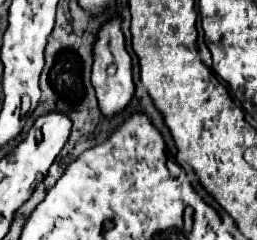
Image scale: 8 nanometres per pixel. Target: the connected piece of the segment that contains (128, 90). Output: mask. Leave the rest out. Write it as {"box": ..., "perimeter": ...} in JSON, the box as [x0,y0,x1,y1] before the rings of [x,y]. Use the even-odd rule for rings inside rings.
{"box":[92,20,134,118],"perimeter":[[[110,20],[98,32],[98,40],[94,44],[94,68],[92,68],[92,84],[100,102],[100,110],[106,118],[122,112],[130,100],[134,98],[134,82],[132,82],[132,58],[126,52],[124,36],[120,32],[120,20]]]}

